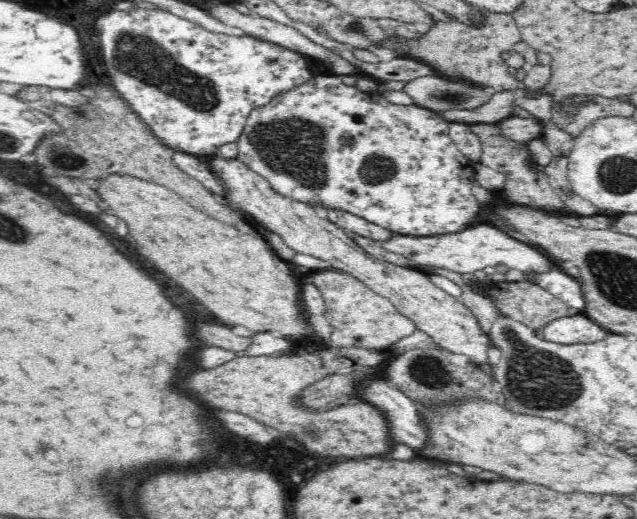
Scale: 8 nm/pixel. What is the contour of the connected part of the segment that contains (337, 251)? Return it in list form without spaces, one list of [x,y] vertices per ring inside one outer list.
[[[213,156],[209,160],[212,173],[226,188],[227,200],[253,216],[256,222],[271,233],[277,232],[289,248],[299,254],[331,263],[330,270],[350,273],[365,283],[376,294],[386,297],[403,316],[410,318],[416,328],[426,332],[437,346],[455,354],[465,354],[470,364],[488,368],[489,348],[493,348],[489,335],[481,329],[479,321],[457,298],[433,285],[428,274],[419,269],[399,267],[369,255],[351,239],[349,233],[329,219],[320,218],[313,205],[280,195],[261,175],[252,171],[243,161]]]

